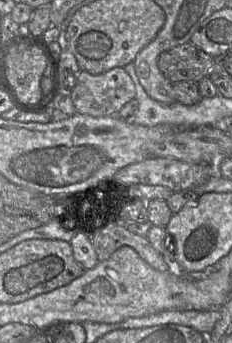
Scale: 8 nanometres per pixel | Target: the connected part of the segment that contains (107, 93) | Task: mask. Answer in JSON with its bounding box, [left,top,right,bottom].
[70,67,135,117]

